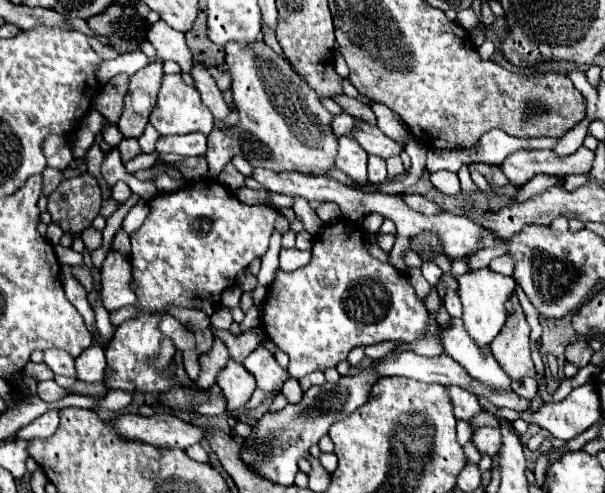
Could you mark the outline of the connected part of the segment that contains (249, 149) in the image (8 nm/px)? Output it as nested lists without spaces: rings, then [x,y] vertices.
[[[256,40],[248,46],[228,42],[224,52],[232,78],[232,100],[240,122],[230,130],[216,130],[208,136],[206,160],[210,176],[216,178],[234,154],[244,156],[252,168],[268,168],[274,172],[322,176],[334,170],[338,150],[338,140],[330,126],[334,116],[322,106],[318,94],[294,72],[286,58],[278,56],[264,40]]]

